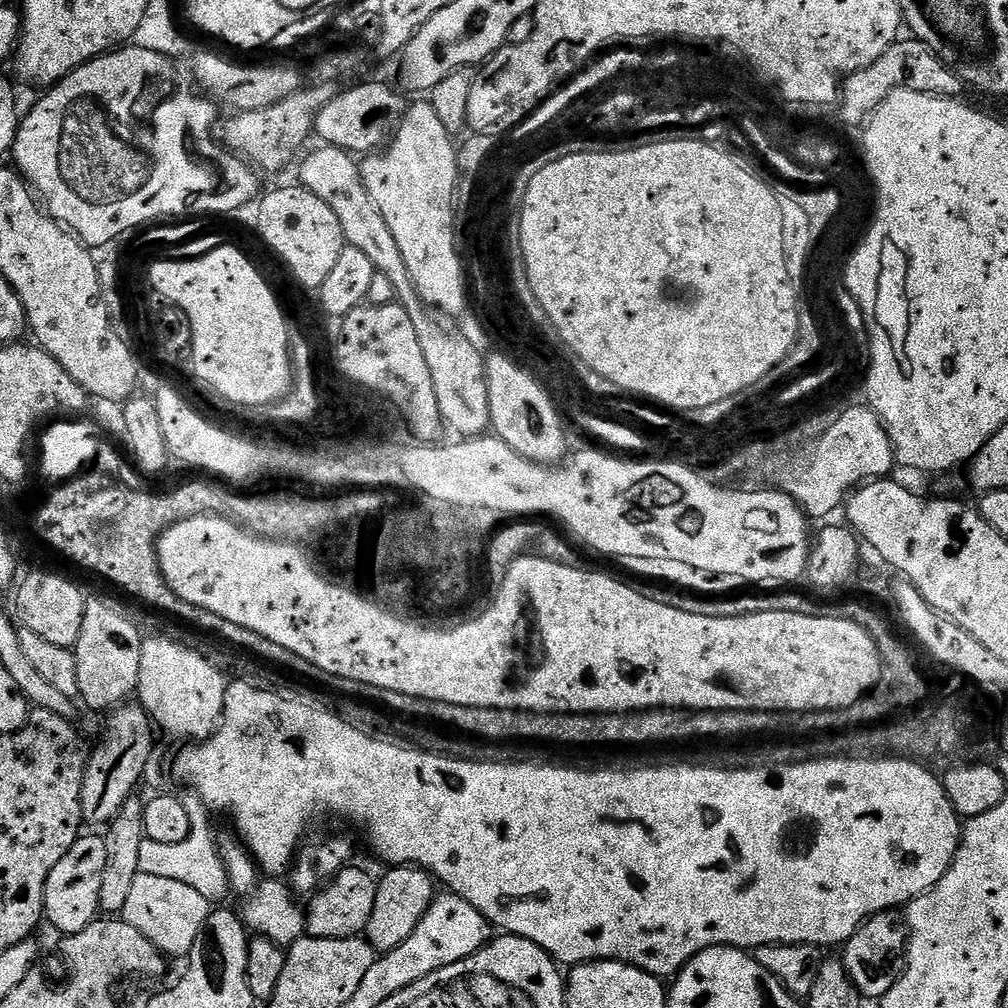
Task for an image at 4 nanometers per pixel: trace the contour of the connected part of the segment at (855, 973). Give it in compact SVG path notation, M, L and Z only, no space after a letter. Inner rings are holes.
M903 911L879 912L871 916L843 945L844 969L861 997L868 999L869 996L873 1002L879 1002L898 982L906 967L909 935L908 917Z

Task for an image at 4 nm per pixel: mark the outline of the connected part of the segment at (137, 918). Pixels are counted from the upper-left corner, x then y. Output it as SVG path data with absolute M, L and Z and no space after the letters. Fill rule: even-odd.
M140 874L138 878L134 878L134 887L126 897L122 919L134 926L138 934L146 934L146 938L150 938L150 942L154 942L158 951L163 952L165 957L184 958L196 939L203 934L208 925L208 917L213 911L213 905L191 886L173 882L171 878L157 878L155 874Z

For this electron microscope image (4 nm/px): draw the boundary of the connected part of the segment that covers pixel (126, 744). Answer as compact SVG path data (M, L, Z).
M125 702L118 708L111 709L107 717L108 729L104 732L104 744L91 749L88 766L84 769L82 786L82 814L84 824L102 824L108 826L119 814L123 804L137 790L144 780L146 766L154 758L157 729L152 717L139 703Z

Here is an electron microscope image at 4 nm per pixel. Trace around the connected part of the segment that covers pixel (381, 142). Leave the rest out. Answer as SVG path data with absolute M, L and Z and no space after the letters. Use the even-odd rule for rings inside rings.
M358 84L345 92L344 89L337 91L334 99L326 102L326 106L322 106L316 116L315 135L320 135L325 145L343 148L345 152L379 153L395 140L406 111L406 103L404 104L403 100L405 97L393 88L388 84Z

